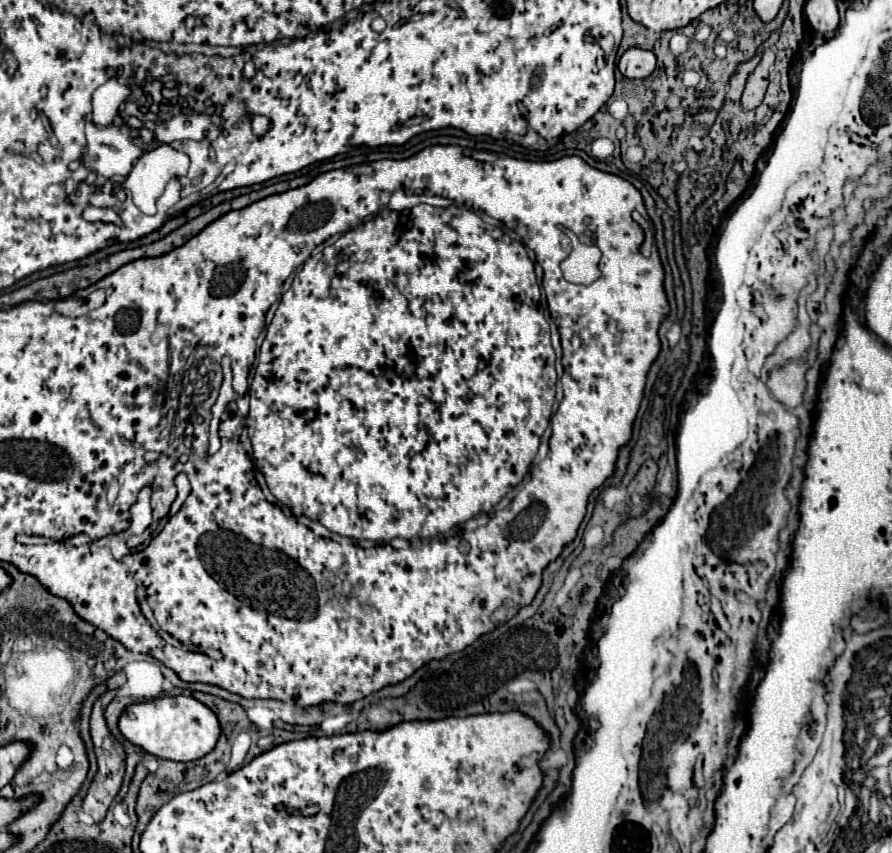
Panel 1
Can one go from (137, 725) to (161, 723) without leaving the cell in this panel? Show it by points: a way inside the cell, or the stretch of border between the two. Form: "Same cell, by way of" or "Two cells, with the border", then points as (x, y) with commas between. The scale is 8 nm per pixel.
Same cell, by way of (153, 719)

